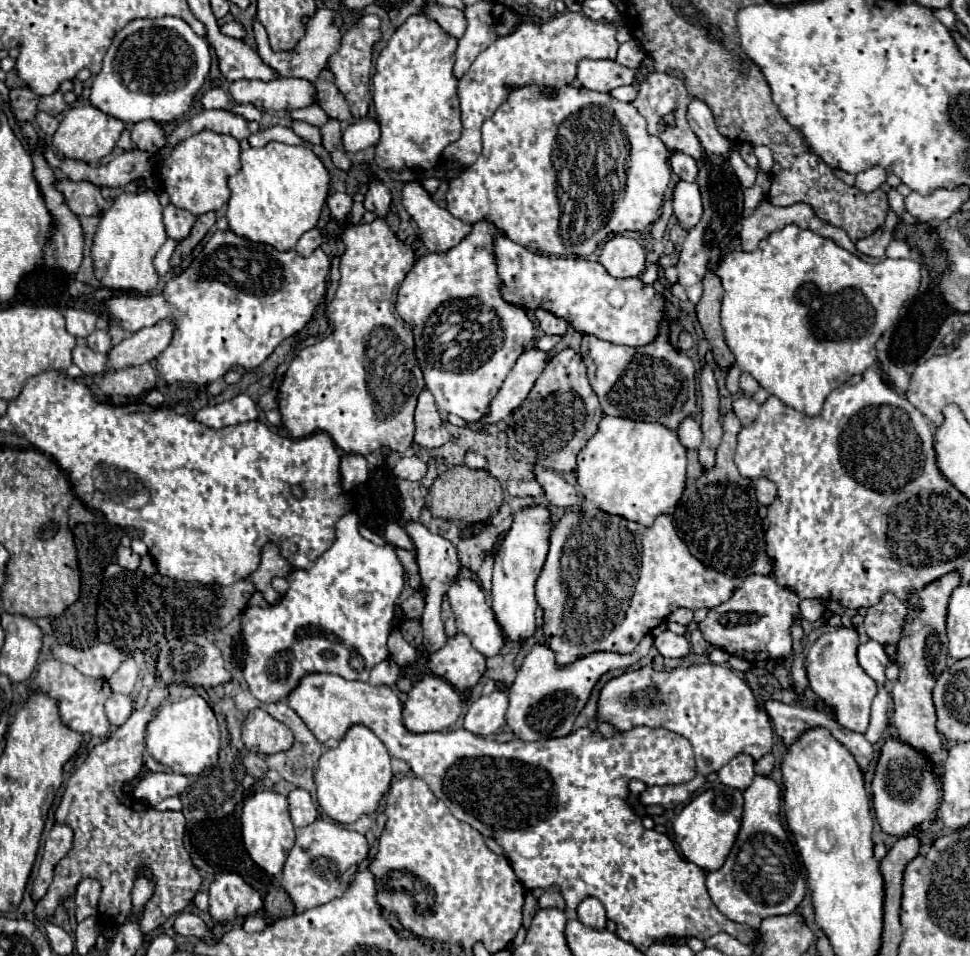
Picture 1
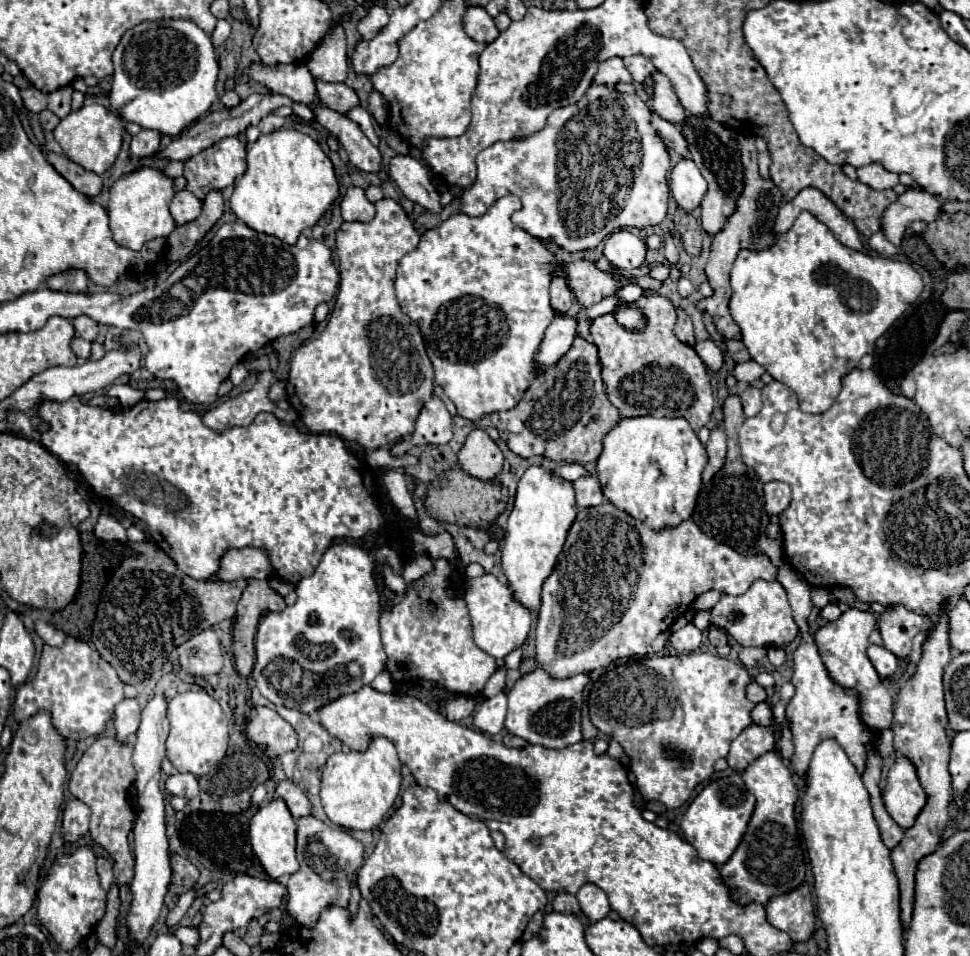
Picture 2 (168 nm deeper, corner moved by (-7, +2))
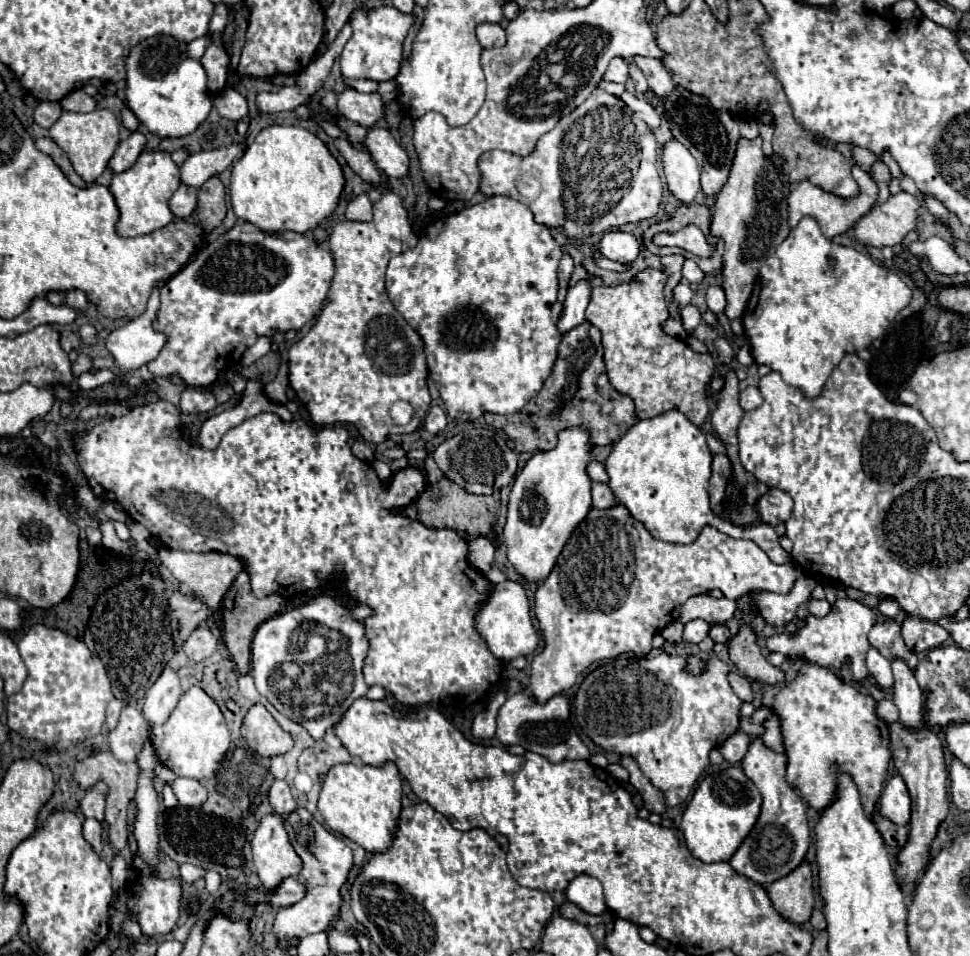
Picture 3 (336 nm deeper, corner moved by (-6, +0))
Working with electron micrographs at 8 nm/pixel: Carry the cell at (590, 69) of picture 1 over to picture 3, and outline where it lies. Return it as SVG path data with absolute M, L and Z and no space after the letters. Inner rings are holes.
M613 58L607 66L607 72L605 72L603 80L625 84L629 80L629 62L625 58Z

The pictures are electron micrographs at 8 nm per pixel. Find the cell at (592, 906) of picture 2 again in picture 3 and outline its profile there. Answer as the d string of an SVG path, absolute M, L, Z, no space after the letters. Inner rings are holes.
M579 874L567 886L565 894L567 894L569 902L573 902L575 906L579 906L581 910L585 910L589 914L603 914L607 910L605 898L603 898L603 886L593 876Z

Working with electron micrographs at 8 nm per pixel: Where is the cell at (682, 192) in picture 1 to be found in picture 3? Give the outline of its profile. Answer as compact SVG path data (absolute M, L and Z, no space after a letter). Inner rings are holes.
M675 138L663 144L661 160L671 194L683 204L691 204L695 200L695 194L701 190L697 160Z

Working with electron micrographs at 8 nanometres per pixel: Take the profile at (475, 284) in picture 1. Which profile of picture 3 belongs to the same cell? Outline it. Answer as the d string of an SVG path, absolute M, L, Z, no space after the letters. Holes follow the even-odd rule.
M491 196L475 206L463 208L461 212L447 216L445 220L437 220L419 236L419 242L415 248L389 260L387 274L385 274L385 278L387 278L385 288L387 288L389 300L399 310L399 314L407 320L407 324L421 336L421 340L425 344L425 358L427 358L431 378L433 378L433 382L439 390L439 396L445 402L447 414L451 418L477 420L485 412L515 414L531 398L535 398L541 392L543 382L549 378L549 374L555 366L557 346L561 342L561 332L557 328L557 320L563 310L563 304L557 300L557 266L559 266L561 254L563 252L561 252L559 244L553 240L551 230L543 224L537 224L533 218L533 212L525 204L521 204L513 198L505 198L505 196Z

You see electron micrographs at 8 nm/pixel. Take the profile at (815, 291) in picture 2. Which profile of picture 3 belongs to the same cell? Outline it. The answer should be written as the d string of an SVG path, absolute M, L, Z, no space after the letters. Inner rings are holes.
M805 216L799 226L789 232L785 242L777 246L775 254L761 266L743 312L743 326L755 362L767 364L771 370L779 372L787 384L797 386L805 396L815 398L845 352L859 352L875 338L883 336L887 326L909 304L909 300L911 288L895 272L873 262L869 254L827 240L819 224Z

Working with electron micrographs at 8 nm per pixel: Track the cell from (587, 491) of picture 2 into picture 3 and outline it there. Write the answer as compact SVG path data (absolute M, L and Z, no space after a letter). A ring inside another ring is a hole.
M595 482L591 492L593 492L593 508L605 510L605 508L615 506L615 494L611 492L611 488L607 484L597 484Z

